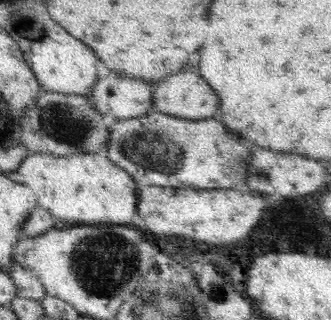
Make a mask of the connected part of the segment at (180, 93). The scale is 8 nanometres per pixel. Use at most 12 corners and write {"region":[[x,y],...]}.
{"region":[[192,71],[153,83],[155,111],[218,116],[218,92]]}

